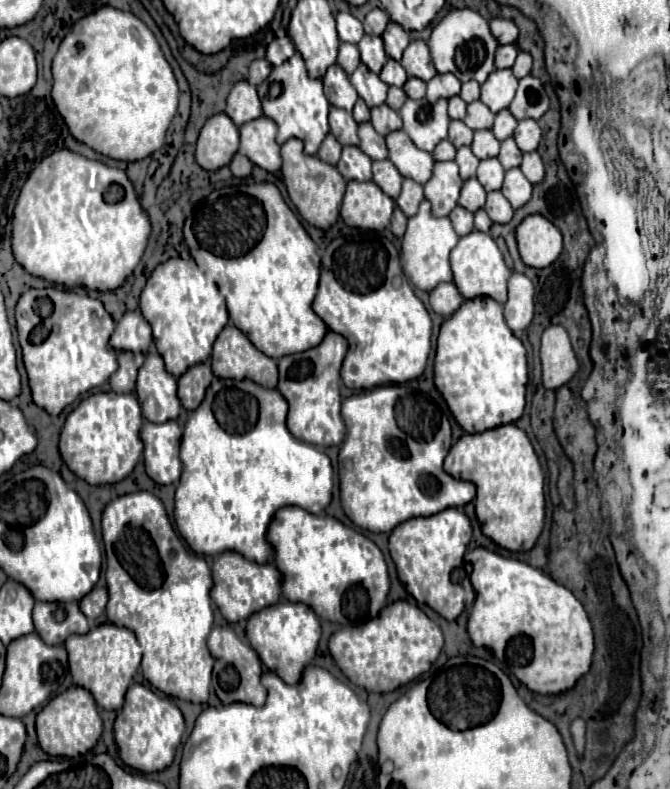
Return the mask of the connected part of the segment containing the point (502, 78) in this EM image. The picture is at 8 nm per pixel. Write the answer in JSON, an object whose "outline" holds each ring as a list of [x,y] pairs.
{"outline":[[[495,69],[493,75],[481,85],[481,101],[493,111],[499,113],[501,109],[509,107],[517,89],[517,79],[511,69]]]}

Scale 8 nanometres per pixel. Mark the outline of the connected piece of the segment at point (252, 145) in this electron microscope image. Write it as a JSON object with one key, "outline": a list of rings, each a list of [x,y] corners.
{"outline":[[[269,117],[253,119],[239,127],[241,131],[241,143],[239,153],[247,155],[251,163],[267,169],[269,173],[277,173],[281,169],[281,155],[279,145],[275,141],[277,125]]]}

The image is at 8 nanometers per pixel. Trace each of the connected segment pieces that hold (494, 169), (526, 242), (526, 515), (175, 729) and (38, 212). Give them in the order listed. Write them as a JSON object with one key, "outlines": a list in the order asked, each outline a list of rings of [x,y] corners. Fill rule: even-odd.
{"outlines":[[[[495,157],[493,159],[483,159],[479,163],[477,179],[485,187],[485,191],[497,191],[497,189],[501,189],[503,177],[505,177],[505,169],[501,167],[501,163]]],[[[527,215],[515,231],[519,253],[525,265],[543,269],[549,267],[561,253],[561,231],[543,215]]],[[[501,425],[483,433],[465,433],[445,457],[445,471],[475,483],[475,513],[487,537],[509,551],[535,547],[545,521],[545,479],[525,431],[517,425]]],[[[133,683],[129,687],[125,703],[115,719],[115,743],[119,747],[119,757],[123,759],[125,765],[141,773],[163,771],[165,767],[171,765],[175,749],[181,745],[183,733],[185,721],[177,705],[173,705],[167,697],[161,697],[139,683]]],[[[69,149],[55,151],[45,157],[27,177],[21,187],[15,211],[13,211],[13,255],[21,267],[45,281],[65,287],[85,287],[95,291],[113,291],[137,267],[151,233],[149,217],[141,209],[133,183],[125,171],[109,167],[101,161],[81,157]]]]}

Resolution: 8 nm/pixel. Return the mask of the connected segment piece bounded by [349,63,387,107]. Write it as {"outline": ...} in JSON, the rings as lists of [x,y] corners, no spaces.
{"outline":[[[363,63],[357,67],[357,71],[349,77],[353,87],[357,89],[359,97],[367,103],[367,107],[383,105],[387,97],[387,85],[379,79],[377,73],[369,71]]]}

